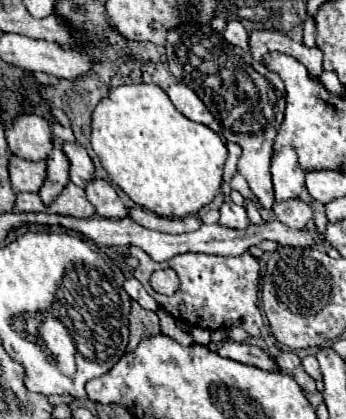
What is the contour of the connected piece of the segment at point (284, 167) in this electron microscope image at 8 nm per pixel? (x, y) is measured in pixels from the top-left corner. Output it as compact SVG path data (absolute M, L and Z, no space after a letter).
M287 146L279 154L273 156L271 174L273 174L275 202L299 198L305 186L305 174L297 162L297 154L293 148Z

